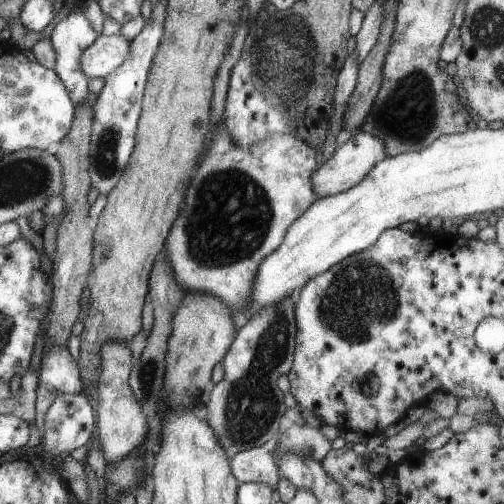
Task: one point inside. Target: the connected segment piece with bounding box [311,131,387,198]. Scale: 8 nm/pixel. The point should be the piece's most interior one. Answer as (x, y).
(347, 167)

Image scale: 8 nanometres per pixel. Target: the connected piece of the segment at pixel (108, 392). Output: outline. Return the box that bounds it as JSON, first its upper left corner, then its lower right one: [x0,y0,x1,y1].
[97,342,148,468]

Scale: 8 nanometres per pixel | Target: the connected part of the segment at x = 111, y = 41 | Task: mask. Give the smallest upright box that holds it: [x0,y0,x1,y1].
[82,34,130,78]

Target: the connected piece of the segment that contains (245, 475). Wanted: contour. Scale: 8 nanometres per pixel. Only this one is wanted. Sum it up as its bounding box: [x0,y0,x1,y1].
[231,446,279,488]

